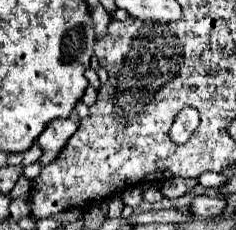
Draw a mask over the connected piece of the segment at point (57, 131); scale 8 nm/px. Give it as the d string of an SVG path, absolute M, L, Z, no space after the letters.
M67 117L67 119L55 119L51 121L45 131L39 135L37 145L41 147L43 155L39 159L41 165L49 165L51 161L55 161L59 157L59 153L63 151L63 147L67 145L67 141L71 139L71 135L77 131L79 127L79 119L75 117Z

